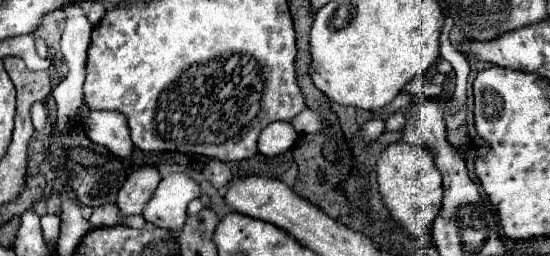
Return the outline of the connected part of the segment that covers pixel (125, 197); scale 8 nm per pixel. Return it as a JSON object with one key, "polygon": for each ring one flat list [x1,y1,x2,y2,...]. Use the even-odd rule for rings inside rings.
{"polygon":[[140,167,134,173,130,173,116,199,120,217,142,215,146,203,154,195,158,183,160,183,160,175,154,167]]}

